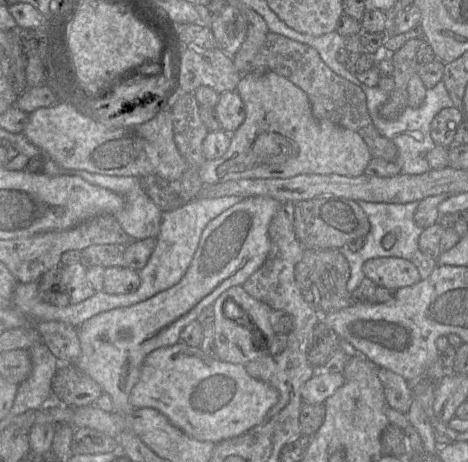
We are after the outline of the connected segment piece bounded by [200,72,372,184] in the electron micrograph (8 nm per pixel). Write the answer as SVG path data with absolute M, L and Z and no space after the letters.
M264 72L264 73L245 73L242 77L235 90L241 97L245 105L245 119L240 127L234 131L231 136L231 143L228 150L224 155L217 159L206 160L200 169L200 178L203 184L216 184L221 181L239 180L239 179L266 179L266 178L291 178L301 174L336 174L347 177L357 177L365 173L365 169L369 164L372 156L368 150L367 145L359 134L352 130L338 126L336 124L320 121L316 119L312 113L311 105L307 94L299 87L294 85L288 79L277 75L275 72Z

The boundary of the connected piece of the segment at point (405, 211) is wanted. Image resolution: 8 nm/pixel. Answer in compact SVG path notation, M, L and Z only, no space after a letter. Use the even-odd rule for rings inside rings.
M357 201L357 204L368 218L370 230L365 236L365 243L361 250L353 252L345 247L338 249L348 260L351 269L350 278L347 282L348 292L352 294L364 279L365 275L362 268L367 260L380 257L398 257L411 260L415 253L420 251L418 242L424 229L418 226L414 220L418 203L419 202L409 202L397 204ZM389 233L394 233L396 235L396 243L390 249L385 249L382 246L382 240Z

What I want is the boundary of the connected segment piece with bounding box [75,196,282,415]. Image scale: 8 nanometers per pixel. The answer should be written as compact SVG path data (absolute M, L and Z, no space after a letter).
M254 196L254 197L248 197L248 198L242 198L240 202L233 205L229 209L222 212L220 215L212 219L204 228L201 238L197 247L197 250L193 256L193 259L191 261L191 264L189 268L187 269L185 275L182 277L182 279L174 285L173 287L164 290L162 292L157 293L153 297L142 301L140 303L137 303L135 305L129 306L129 307L122 307L122 308L115 308L106 312L102 312L100 314L97 314L90 319L83 322L77 329L78 339L80 343L80 355L78 359L75 362L75 366L84 374L86 374L88 377L90 377L92 380L94 380L99 387L102 390L102 393L105 393L110 396L112 402L113 402L113 412L120 415L126 415L129 411L132 410L132 407L129 404L129 397L131 390L137 383L139 376L140 376L140 370L143 361L149 355L157 346L165 344L163 342L163 339L159 339L158 336L162 331L166 328L168 328L171 324L175 323L178 319L186 315L188 312L190 312L204 297L209 295L211 292L213 292L217 287L221 285L229 285L223 292L228 290L229 288L233 286L242 286L244 282L255 272L257 271L265 262L269 249L270 249L270 240L269 240L269 225L274 217L274 215L277 213L279 208L281 207L282 203L278 200L266 197L266 196Z

